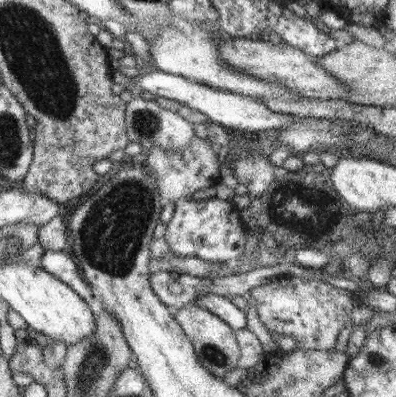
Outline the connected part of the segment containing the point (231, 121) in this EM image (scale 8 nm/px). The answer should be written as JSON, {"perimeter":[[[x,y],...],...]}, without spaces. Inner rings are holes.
{"perimeter":[[[157,69],[151,71],[143,71],[138,76],[130,78],[125,76],[123,72],[115,70],[110,75],[112,83],[123,85],[127,91],[138,94],[141,91],[149,91],[156,95],[158,99],[174,99],[175,101],[184,103],[195,109],[195,111],[204,113],[208,117],[208,123],[217,124],[228,128],[234,132],[249,133],[253,135],[258,131],[269,131],[269,129],[279,129],[288,127],[294,119],[289,114],[280,114],[271,111],[262,101],[249,96],[231,93],[229,91],[215,91],[213,87],[209,87],[203,83],[189,80],[183,76],[168,74]]]}

